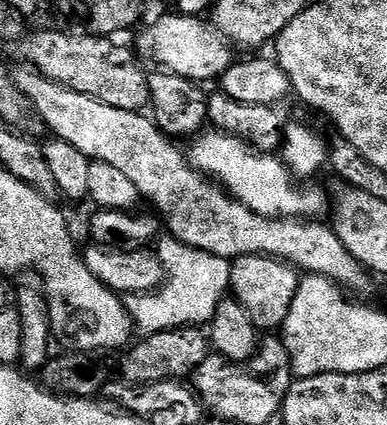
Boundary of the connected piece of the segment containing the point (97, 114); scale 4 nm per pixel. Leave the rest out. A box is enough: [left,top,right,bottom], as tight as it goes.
[20,74,370,291]

